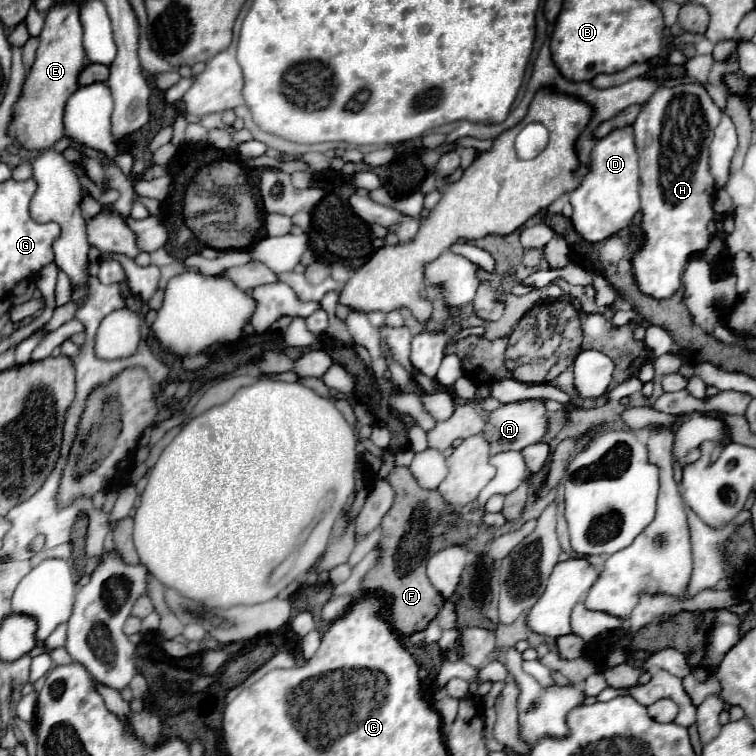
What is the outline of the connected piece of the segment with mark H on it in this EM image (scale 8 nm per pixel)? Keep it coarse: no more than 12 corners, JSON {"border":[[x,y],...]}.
{"border":[[657,87],[633,123],[639,289],[667,299],[709,245],[721,109]]}

